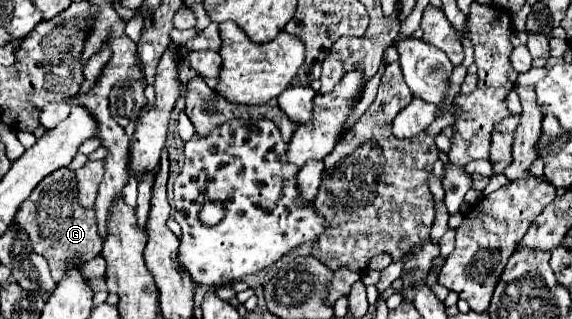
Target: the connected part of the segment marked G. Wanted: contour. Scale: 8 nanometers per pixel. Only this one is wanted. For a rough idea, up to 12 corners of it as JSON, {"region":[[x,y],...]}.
{"region":[[67,168],[49,174],[17,220],[55,280],[67,258],[101,252],[95,210],[77,206]]}

